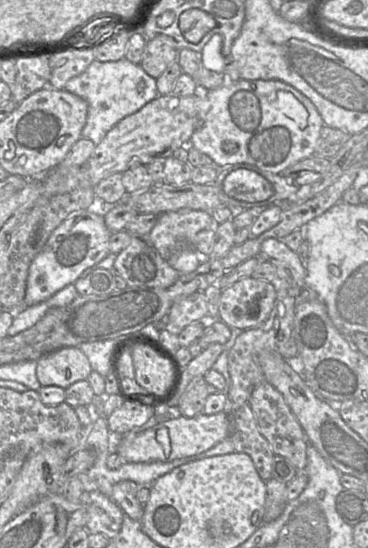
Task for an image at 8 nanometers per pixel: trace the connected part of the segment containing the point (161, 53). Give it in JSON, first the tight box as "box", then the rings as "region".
{"box":[140,36,178,79],"region":[[[168,36],[147,39],[140,65],[147,74],[157,79],[170,64],[177,62],[178,52],[175,42]]]}

